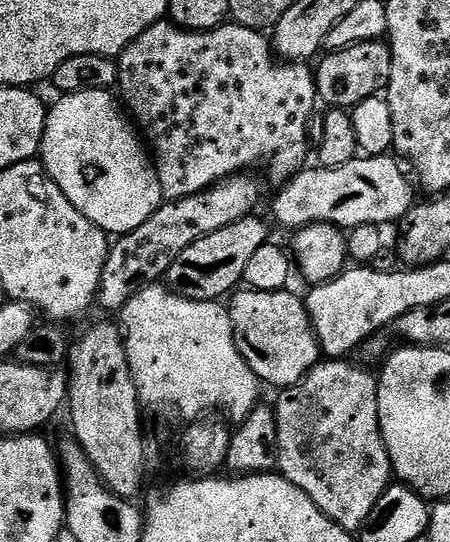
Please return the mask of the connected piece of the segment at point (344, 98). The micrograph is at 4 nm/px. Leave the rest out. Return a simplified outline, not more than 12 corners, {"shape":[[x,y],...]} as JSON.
{"shape":[[359,42],[325,53],[319,101],[353,108],[387,91],[392,47]]}

